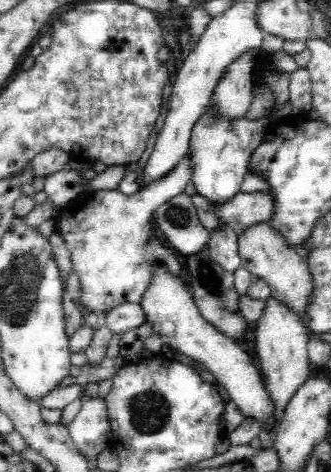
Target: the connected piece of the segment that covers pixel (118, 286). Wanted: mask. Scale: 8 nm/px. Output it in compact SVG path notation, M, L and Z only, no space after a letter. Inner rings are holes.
M187 151L187 153L185 153L185 155L181 157L181 161L177 163L177 166L171 169L170 173L167 173L167 175L161 177L161 180L158 180L157 182L145 185L145 188L143 190L137 191L137 193L133 195L125 195L121 193L121 191L118 191L118 189L115 189L114 191L97 191L96 193L83 191L75 200L67 204L65 206L65 209L63 209L61 213L58 214L57 221L54 225L54 230L56 230L57 233L60 233L63 236L63 239L65 240L65 242L67 242L67 247L71 252L71 262L73 262L73 270L75 270L75 273L77 273L77 276L79 278L79 305L81 305L81 307L77 309L81 311L81 315L89 315L91 313L105 313L107 315L107 313L111 311L111 308L119 307L122 303L125 302L140 305L145 289L147 289L148 285L152 282L152 277L155 273L155 265L157 265L158 262L161 262L161 265L164 265L166 267L166 273L170 273L172 277L182 279L186 278L187 273L185 265L183 266L181 264L182 261L180 261L180 257L178 257L180 255L177 253L177 251L175 251L175 249L161 244L154 235L154 231L152 228L155 225L154 221L159 207L161 207L163 203L171 201L171 199L185 193L187 186L192 183L192 167L192 159L190 159L189 151Z

